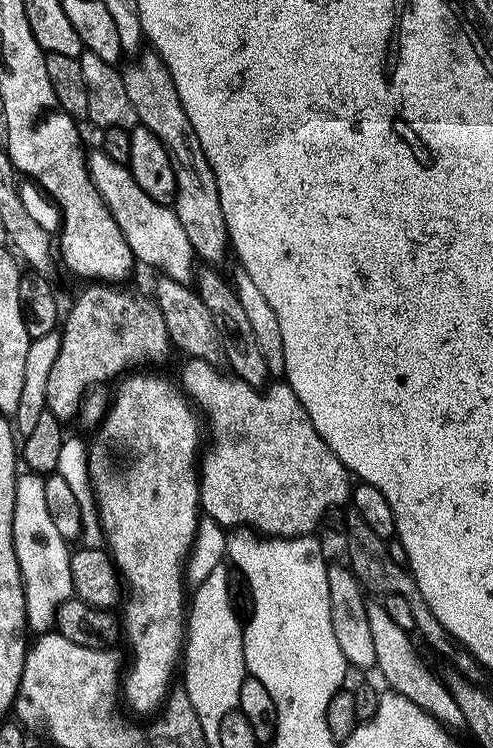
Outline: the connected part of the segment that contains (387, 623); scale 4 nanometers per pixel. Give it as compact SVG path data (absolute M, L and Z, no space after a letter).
M375 602L368 605L368 617L370 618L370 634L373 635L374 640L375 667L380 668L385 682L392 687L389 689L395 695L414 702L414 706L421 708L428 716L433 716L443 727L449 730L463 729L464 718L460 707L449 692L449 687L445 683L440 684L439 678L424 665L412 646L407 630L398 621L392 620L391 614L382 605Z

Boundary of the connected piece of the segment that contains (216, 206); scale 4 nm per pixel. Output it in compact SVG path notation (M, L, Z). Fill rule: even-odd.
M152 50L145 51L140 58L137 64L123 69L126 94L130 94L134 110L138 110L140 124L148 128L150 134L166 146L166 154L170 154L170 166L174 166L174 178L178 178L174 207L186 229L186 238L190 238L190 246L194 246L197 257L203 263L204 260L208 263L205 265L220 266L216 264L230 256L230 237L220 201L218 178L210 166L210 158L206 158L206 150L202 150L202 142L198 142L198 133L182 106L182 98L178 98L178 86L174 86L174 78L164 60Z

